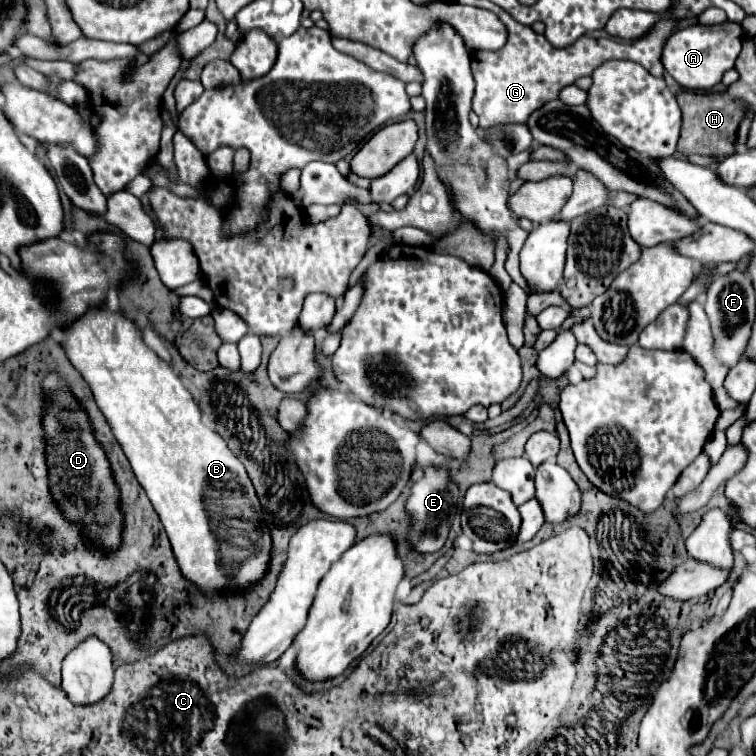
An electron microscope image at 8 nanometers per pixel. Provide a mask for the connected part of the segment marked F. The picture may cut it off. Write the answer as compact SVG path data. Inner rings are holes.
M741 270L719 274L707 290L707 300L703 308L711 322L711 332L715 340L715 356L719 362L733 368L743 358L743 350L747 348L751 326L755 322L755 288L749 274Z

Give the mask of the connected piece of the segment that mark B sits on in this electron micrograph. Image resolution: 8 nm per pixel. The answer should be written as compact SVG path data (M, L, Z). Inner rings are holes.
M107 306L89 308L87 314L73 320L67 328L61 328L61 332L65 336L61 342L63 350L89 384L95 402L131 462L139 484L159 514L181 572L207 594L223 592L229 586L247 590L267 570L271 536L263 524L259 500L243 464L227 448L225 440L203 424L201 410L183 386L179 374L145 344L143 332L121 310L111 312Z

